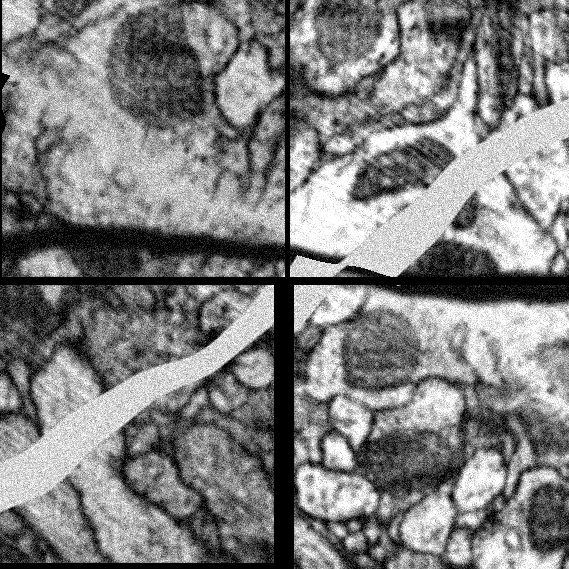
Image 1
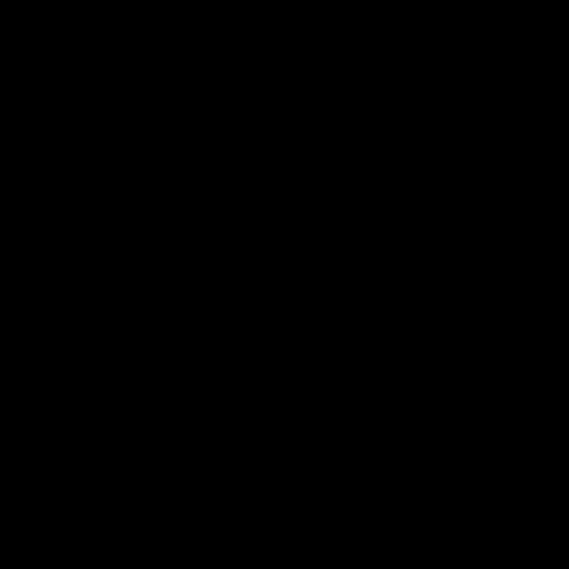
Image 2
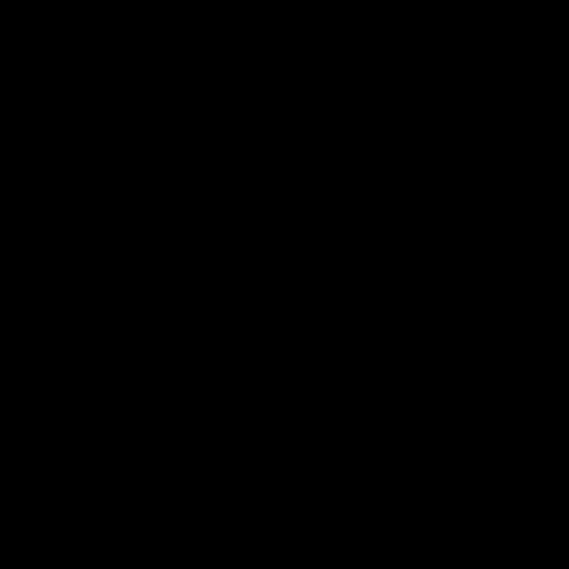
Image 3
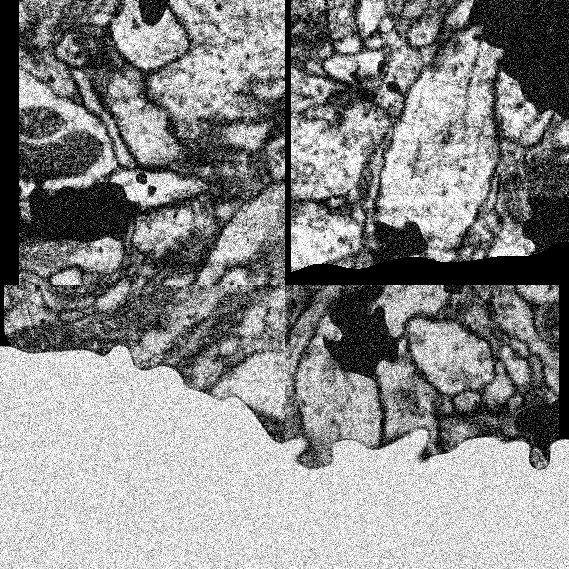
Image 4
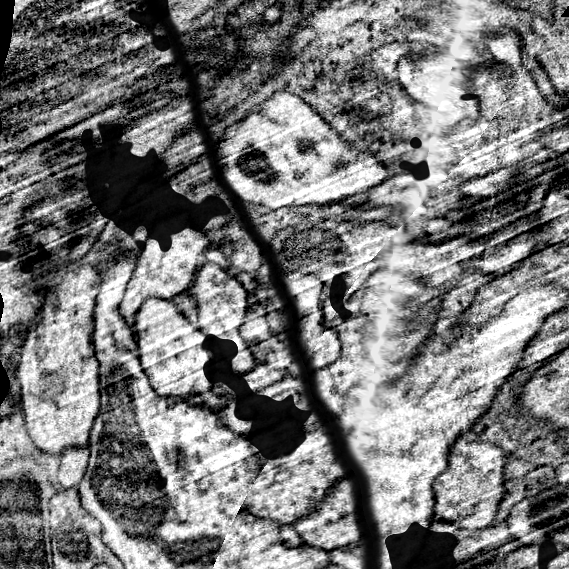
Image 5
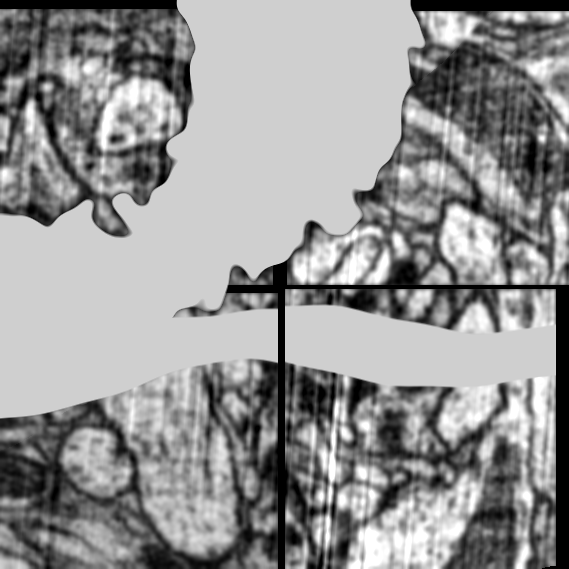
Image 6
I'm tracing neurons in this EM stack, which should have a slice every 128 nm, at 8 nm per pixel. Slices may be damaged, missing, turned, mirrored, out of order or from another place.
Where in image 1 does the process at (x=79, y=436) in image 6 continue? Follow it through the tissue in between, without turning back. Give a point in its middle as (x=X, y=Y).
(x=156, y=476)

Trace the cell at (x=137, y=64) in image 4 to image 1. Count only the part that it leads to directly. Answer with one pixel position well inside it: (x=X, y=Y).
(x=247, y=85)

